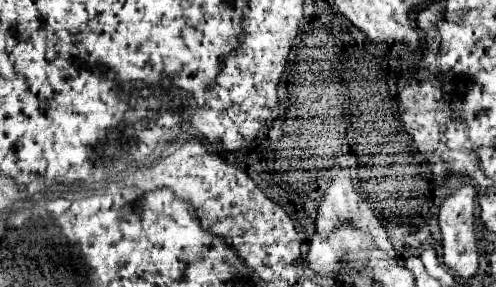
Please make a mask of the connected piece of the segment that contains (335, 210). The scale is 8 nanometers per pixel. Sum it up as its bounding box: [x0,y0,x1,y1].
[316,168,396,256]

